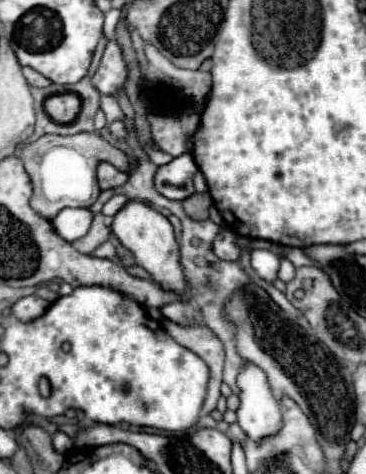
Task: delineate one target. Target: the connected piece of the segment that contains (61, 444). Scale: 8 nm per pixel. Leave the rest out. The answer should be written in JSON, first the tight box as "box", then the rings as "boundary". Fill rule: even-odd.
{"box":[53,431,73,453],"boundary":[[[57,431],[57,433],[53,435],[53,445],[55,445],[55,449],[57,449],[57,451],[67,453],[67,451],[71,451],[73,441],[71,441],[71,437],[69,437],[69,435],[65,435],[63,431]]]}

